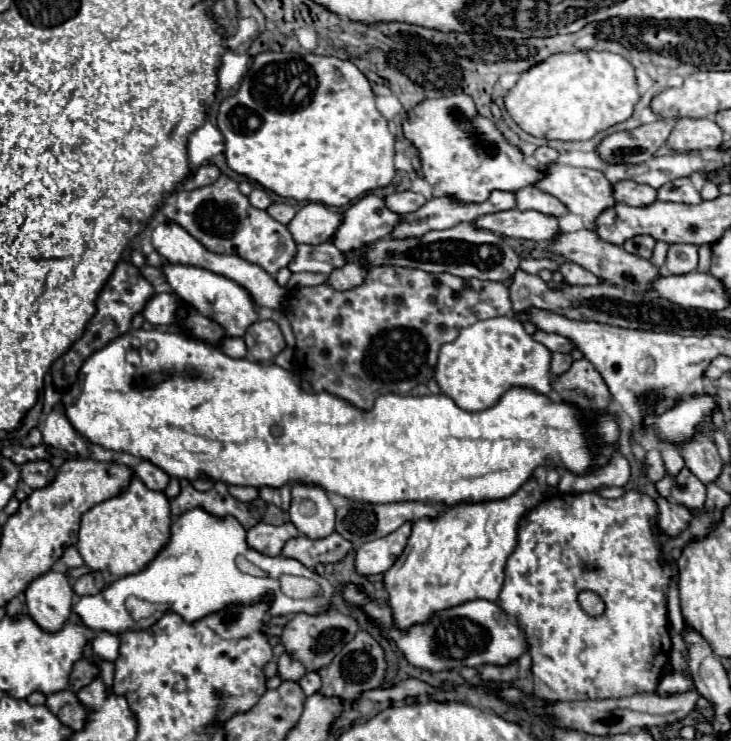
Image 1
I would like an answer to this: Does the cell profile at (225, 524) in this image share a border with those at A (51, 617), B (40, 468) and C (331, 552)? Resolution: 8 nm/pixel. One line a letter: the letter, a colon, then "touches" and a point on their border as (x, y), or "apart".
A: touches (72, 607)
B: apart
C: touches (297, 561)

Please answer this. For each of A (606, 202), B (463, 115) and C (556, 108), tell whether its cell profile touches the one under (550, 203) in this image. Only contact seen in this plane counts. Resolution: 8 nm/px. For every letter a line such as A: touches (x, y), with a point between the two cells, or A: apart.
A: touches (553, 195)
B: touches (524, 187)
C: apart

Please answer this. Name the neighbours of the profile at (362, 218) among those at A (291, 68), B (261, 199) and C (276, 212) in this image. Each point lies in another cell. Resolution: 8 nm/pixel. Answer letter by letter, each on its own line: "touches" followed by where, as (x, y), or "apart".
A: touches (363, 196)
B: apart
C: apart

